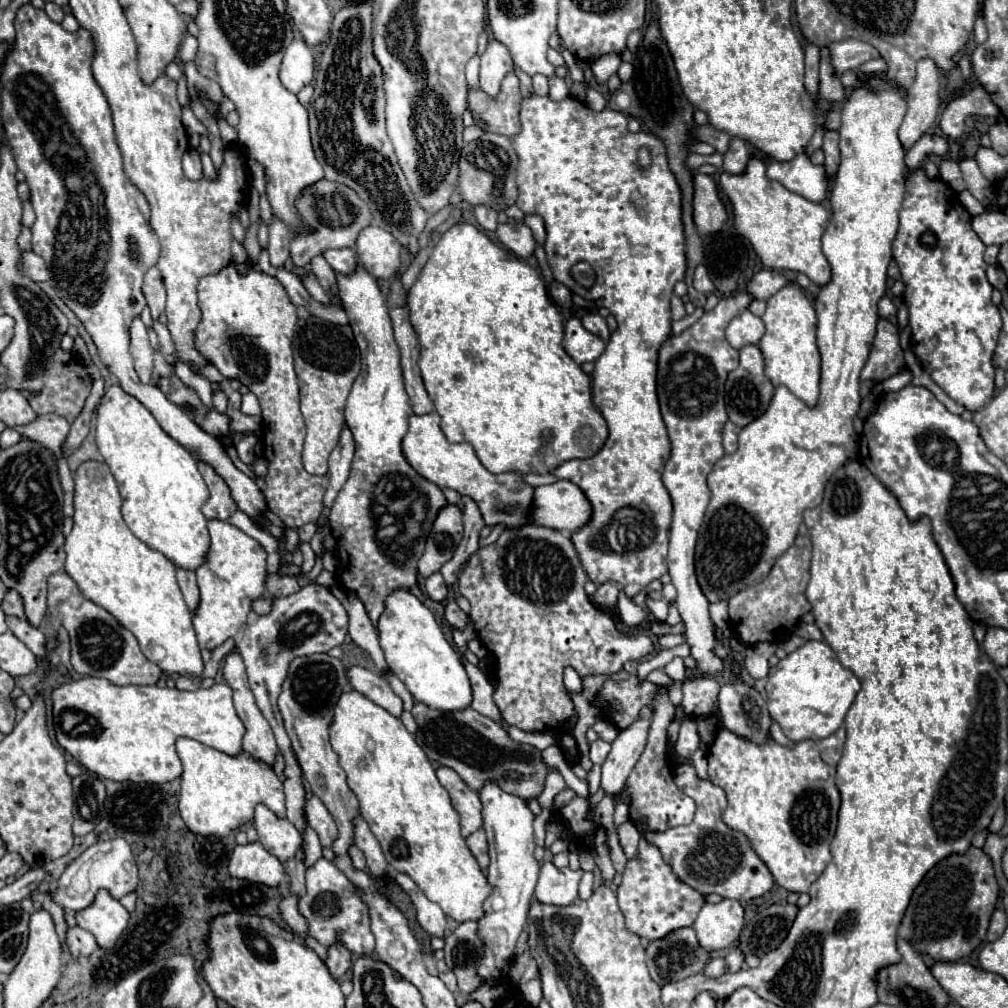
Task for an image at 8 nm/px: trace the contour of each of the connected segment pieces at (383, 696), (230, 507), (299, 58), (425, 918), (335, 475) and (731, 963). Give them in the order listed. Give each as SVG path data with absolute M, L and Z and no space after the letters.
M353 665L347 669L347 677L355 691L363 693L367 699L371 699L379 707L387 709L391 715L395 715L395 717L401 715L401 699L391 691L389 683L379 673Z
M197 459L197 467L199 467L199 471L201 471L201 475L209 487L209 499L203 505L203 515L207 519L227 519L229 515L233 515L237 511L237 505L231 497L227 483L205 461Z
M295 39L281 61L279 69L279 79L285 89L291 93L299 93L305 85L313 83L313 73L315 73L315 57L311 49L305 45L305 41Z
M397 873L395 877L397 885L411 897L415 909L417 909L417 921L419 925L429 933L429 935L437 935L443 937L445 935L445 927L447 927L447 917L441 911L441 907L433 901L429 901L423 891L411 881L411 877L407 877L405 873Z
M343 423L339 445L331 451L331 457L329 457L329 473L327 473L329 487L327 487L327 493L325 493L325 499L323 499L325 507L333 505L337 493L345 485L345 481L349 477L353 453L355 453L355 441L351 437L351 431L347 429L347 423Z
M731 949L731 953L725 955L725 967L729 973L735 973L741 969L741 963L743 963L743 955L739 949Z

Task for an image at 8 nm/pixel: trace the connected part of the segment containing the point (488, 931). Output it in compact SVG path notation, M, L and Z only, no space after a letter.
M483 785L479 791L479 799L483 803L483 829L489 841L489 869L487 883L491 885L491 895L483 901L485 915L477 921L479 939L483 941L483 957L477 965L477 975L483 983L501 979L509 971L509 963L515 955L515 943L519 933L525 929L527 911L533 899L533 889L539 875L539 863L533 857L533 813L521 797L513 793L503 793L499 785Z

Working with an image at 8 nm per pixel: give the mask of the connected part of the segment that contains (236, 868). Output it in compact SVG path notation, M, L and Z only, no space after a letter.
M259 841L237 845L229 859L229 873L237 879L277 887L285 879L283 863L271 855Z

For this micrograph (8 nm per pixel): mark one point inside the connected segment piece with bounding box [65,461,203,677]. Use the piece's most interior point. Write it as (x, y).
(136, 584)

